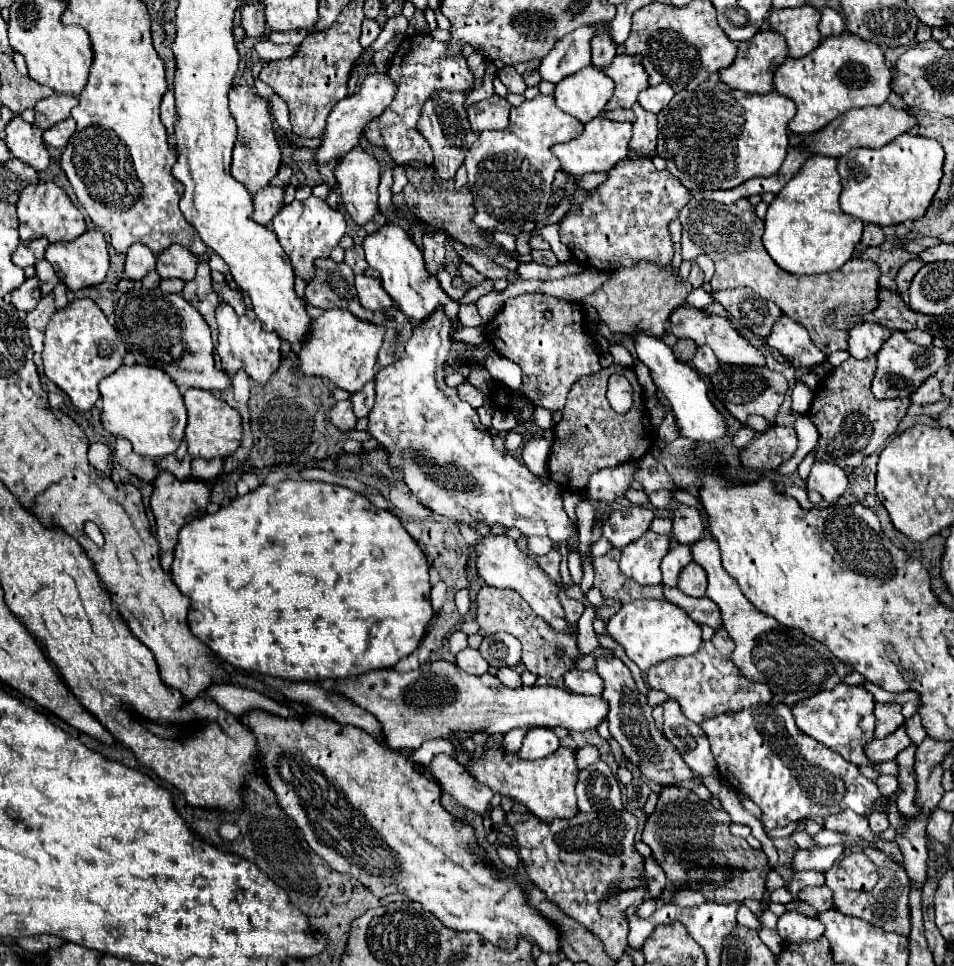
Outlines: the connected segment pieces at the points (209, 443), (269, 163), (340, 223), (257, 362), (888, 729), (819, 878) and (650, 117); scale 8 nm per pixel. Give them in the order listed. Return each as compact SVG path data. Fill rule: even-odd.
M184 389L182 395L188 409L188 425L186 425L188 453L192 457L202 457L202 459L230 457L242 443L240 413L234 411L226 401L214 397L210 391L204 391L204 389Z
M244 85L232 87L228 93L228 99L230 99L230 113L238 125L238 141L234 145L230 173L236 181L244 183L252 195L256 195L256 191L266 187L268 181L278 173L280 159L282 159L282 151L280 151L280 145L278 145L274 129L272 129L270 103Z
M308 197L304 201L292 201L282 207L282 211L274 217L272 229L284 247L286 255L292 261L294 271L304 279L312 279L314 275L314 259L318 257L328 257L330 251L340 243L340 239L346 233L346 219L338 209L332 209L324 199L318 197Z
M222 303L216 309L216 321L218 321L218 347L216 353L222 361L222 369L228 375L234 375L236 371L244 369L250 379L264 385L272 373L280 367L282 355L280 355L280 337L276 333L262 331L262 323L258 319L250 321L246 315L236 315L234 309L226 303Z
M878 703L874 707L874 715L876 715L874 739L884 739L892 735L904 723L904 717L900 713L900 707L896 707L896 703L886 703L886 705Z
M800 871L798 875L794 875L794 879L788 885L788 891L796 895L796 891L800 891L806 885L822 885L824 883L824 873L820 871Z
M638 103L632 107L636 115L634 123L634 135L630 139L630 149L634 149L640 155L654 155L656 153L656 135L658 135L658 121L656 115L642 109Z

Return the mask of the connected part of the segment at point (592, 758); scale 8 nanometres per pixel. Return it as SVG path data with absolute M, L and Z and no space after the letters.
M586 745L586 747L582 747L582 749L576 751L576 765L578 765L578 769L590 767L592 763L598 763L598 761L600 761L600 753L592 745Z

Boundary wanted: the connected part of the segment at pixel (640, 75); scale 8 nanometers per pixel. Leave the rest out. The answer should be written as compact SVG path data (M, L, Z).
M616 55L612 65L602 69L602 73L616 83L614 97L604 107L606 113L618 107L630 109L636 103L638 93L648 87L648 75L636 55Z

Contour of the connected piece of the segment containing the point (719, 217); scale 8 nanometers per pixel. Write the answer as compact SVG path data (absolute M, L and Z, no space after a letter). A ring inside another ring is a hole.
M692 199L684 211L680 211L678 215L680 223L682 223L682 255L684 261L692 261L696 255L704 253L708 255L714 265L716 265L716 273L710 279L712 289L734 289L740 285L746 285L750 289L754 289L762 299L774 301L788 317L800 321L810 337L812 343L816 347L820 347L822 353L826 353L826 357L834 351L846 349L848 347L848 331L858 325L864 323L864 315L872 313L878 307L878 291L880 291L880 267L872 261L864 261L864 259L852 259L848 263L844 263L844 267L838 273L832 275L814 275L814 277L796 277L796 275L788 275L784 269L780 269L772 257L768 255L768 251L762 247L762 233L764 233L764 221L758 219L754 205L744 199L744 203L732 203L732 205L722 205L716 201L706 201L706 199Z

